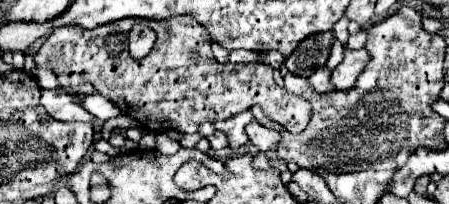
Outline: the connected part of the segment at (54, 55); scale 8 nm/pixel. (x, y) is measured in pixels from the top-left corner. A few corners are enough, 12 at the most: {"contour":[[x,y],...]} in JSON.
{"contour":[[192,16],[56,28],[34,56],[150,132],[194,134],[256,104],[292,134],[312,106],[272,66],[216,62]]}

